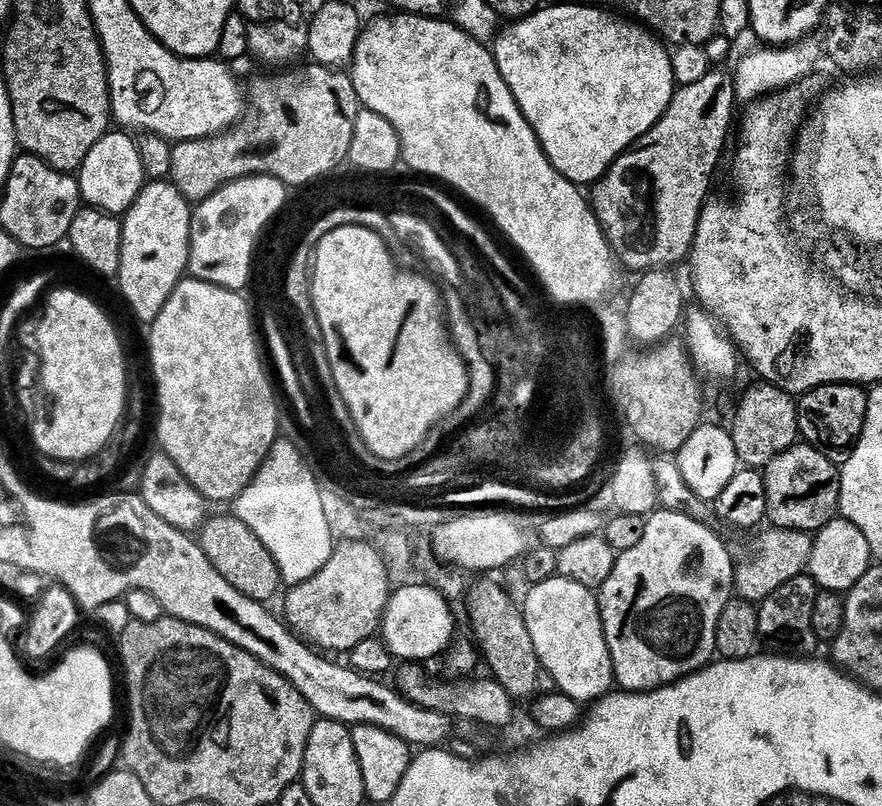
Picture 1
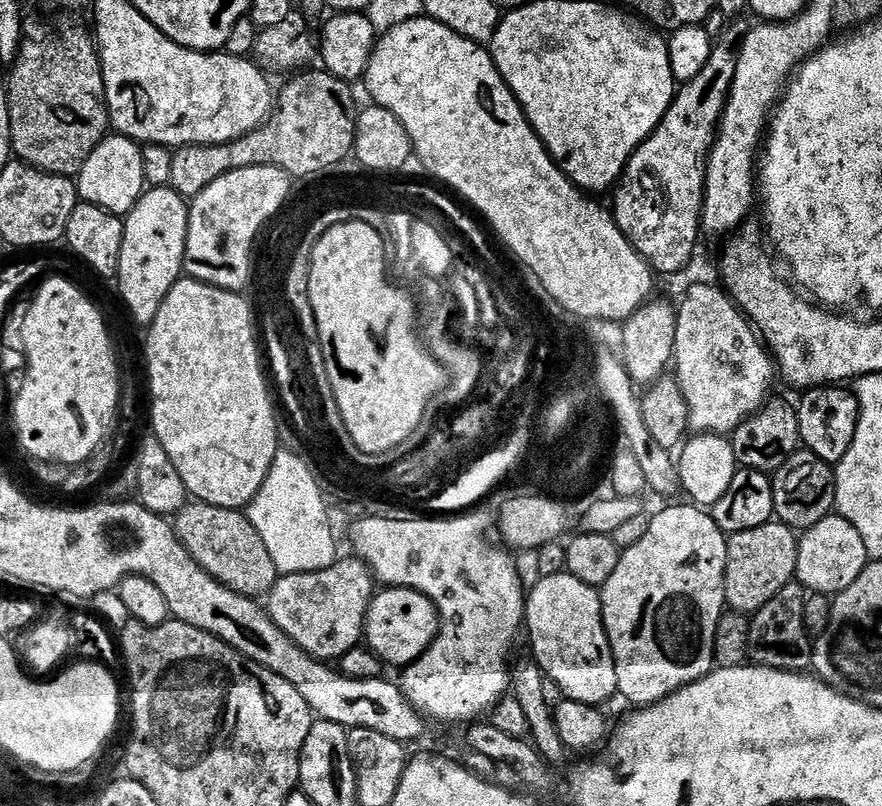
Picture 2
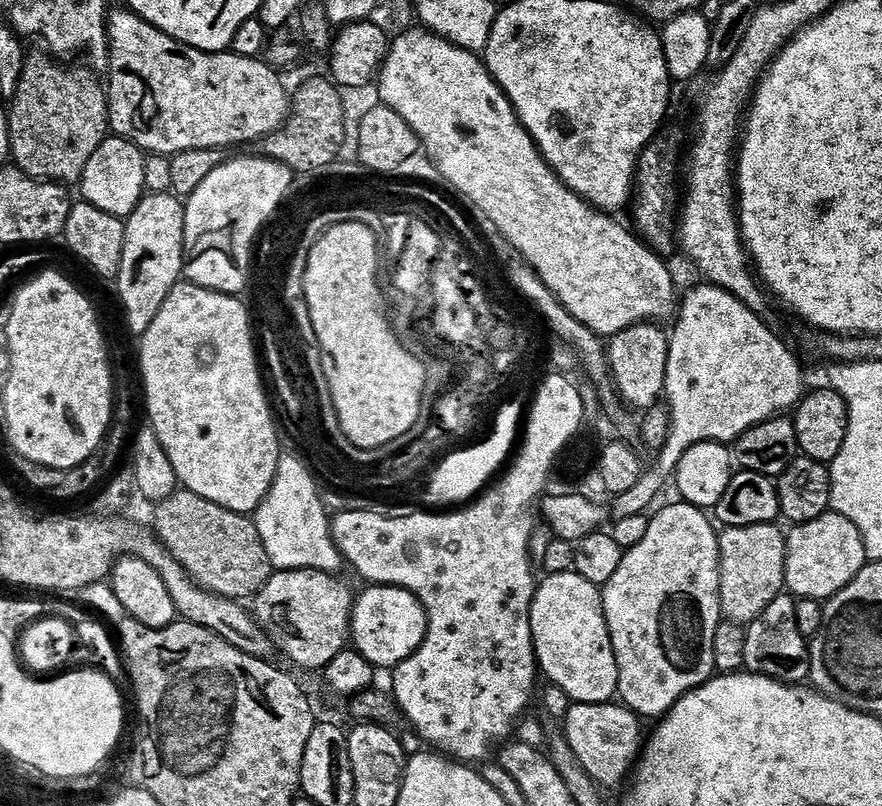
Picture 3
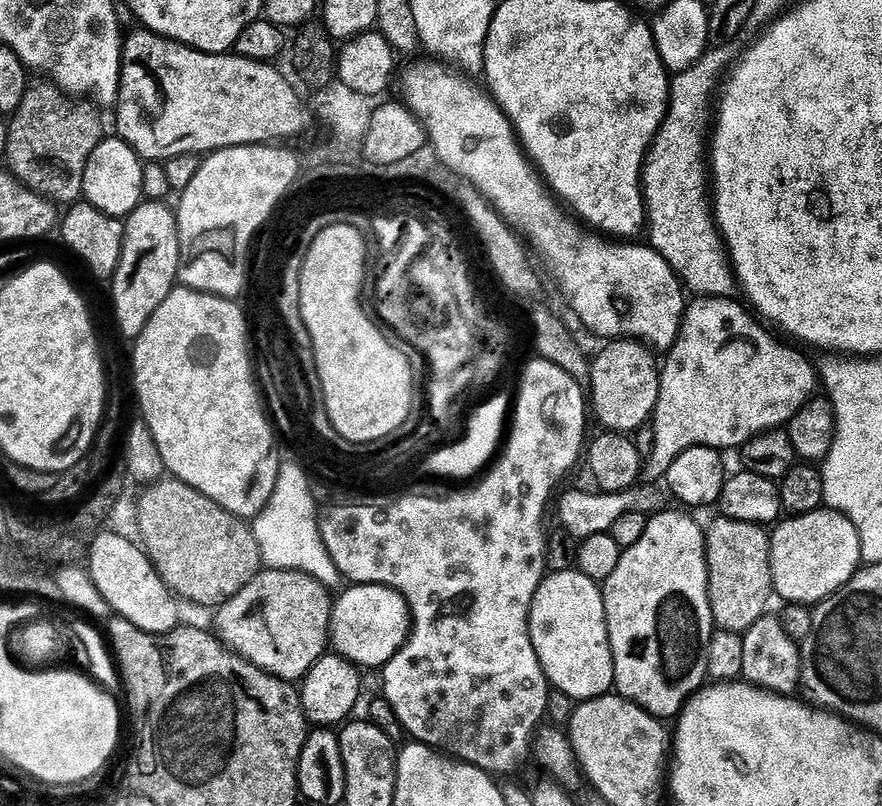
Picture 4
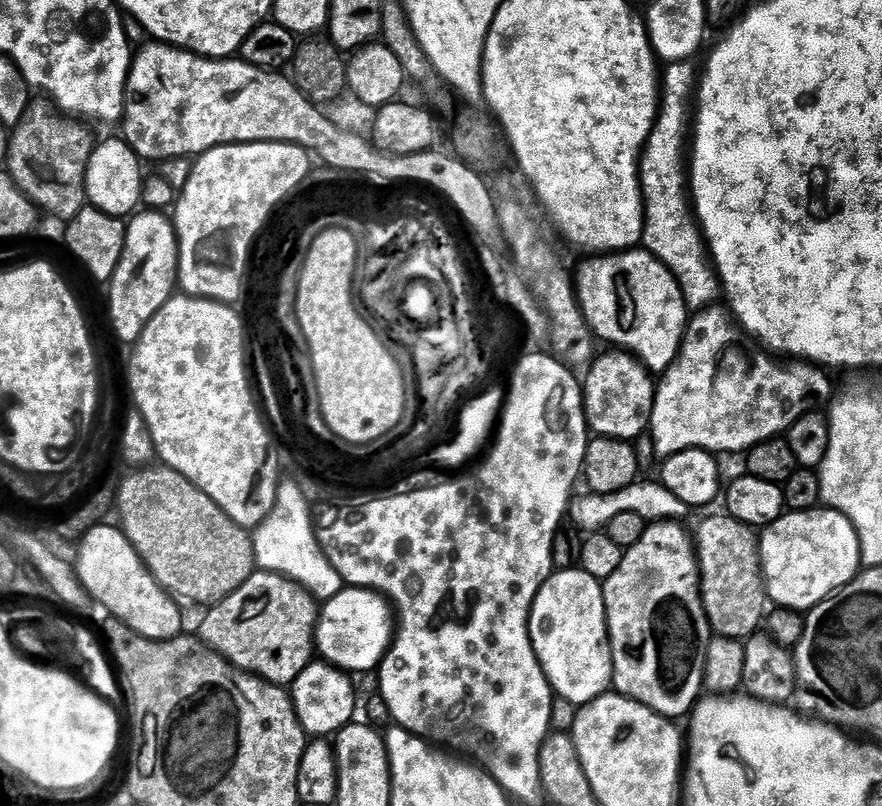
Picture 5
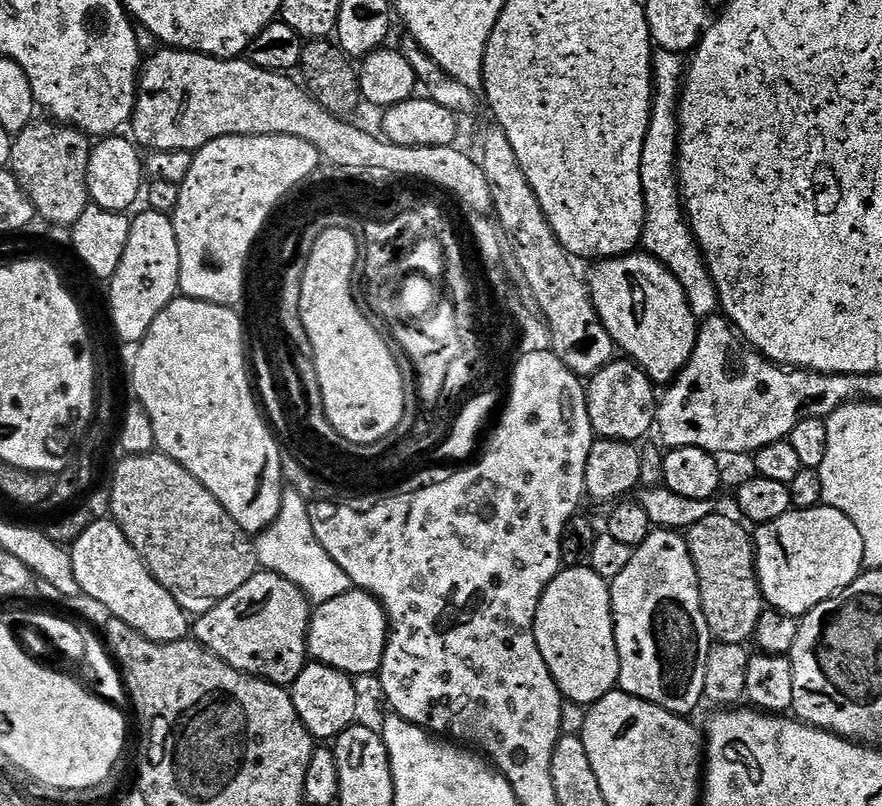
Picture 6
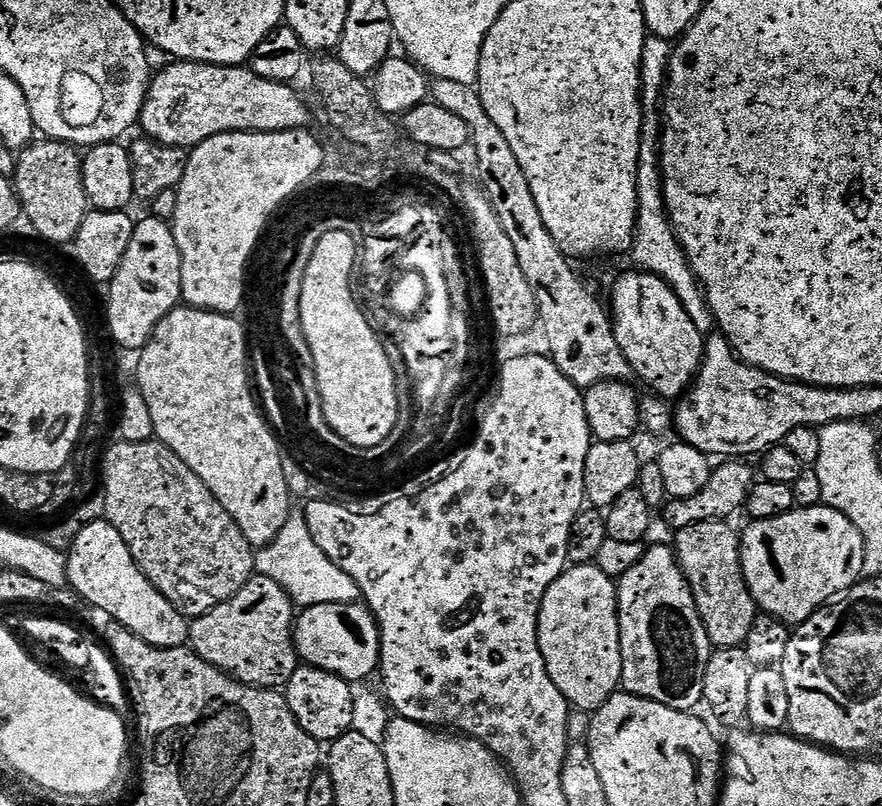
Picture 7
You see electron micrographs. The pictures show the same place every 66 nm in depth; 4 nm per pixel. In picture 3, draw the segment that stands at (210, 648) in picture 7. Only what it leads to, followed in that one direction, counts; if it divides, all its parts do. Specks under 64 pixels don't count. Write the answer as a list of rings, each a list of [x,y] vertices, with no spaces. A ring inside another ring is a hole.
[[[309,568],[276,570],[251,601],[257,624],[268,635],[275,651],[281,652],[290,663],[323,670],[339,652],[345,651],[352,630],[354,591],[340,578]]]

